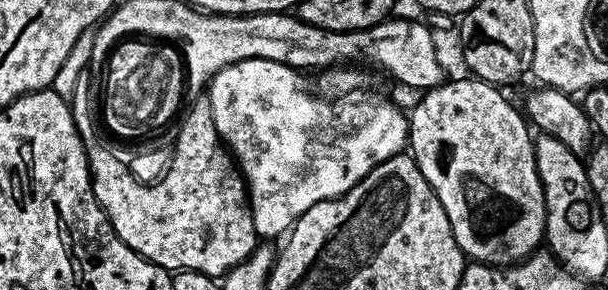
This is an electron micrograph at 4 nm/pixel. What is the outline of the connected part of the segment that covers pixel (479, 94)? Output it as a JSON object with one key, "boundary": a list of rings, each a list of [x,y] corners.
{"boundary":[[[468,79],[469,81],[449,81],[446,80],[433,89],[420,94],[421,102],[414,107],[413,113],[408,114],[409,119],[409,139],[408,148],[411,156],[417,162],[419,171],[423,171],[423,179],[435,191],[439,203],[443,203],[443,211],[447,211],[447,219],[451,219],[451,231],[455,235],[455,243],[465,252],[466,258],[470,262],[483,265],[515,265],[519,261],[525,260],[531,253],[538,252],[539,246],[545,241],[545,196],[543,195],[543,183],[539,179],[539,171],[535,163],[535,151],[533,150],[534,134],[529,134],[530,126],[523,116],[522,110],[517,109],[504,97],[502,90],[495,85],[488,85],[486,81]]]}

